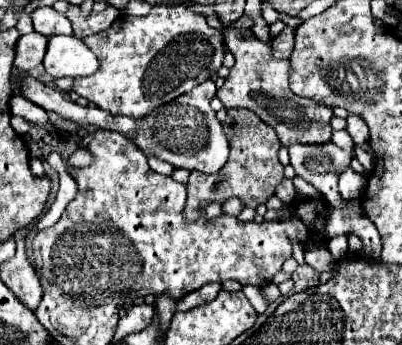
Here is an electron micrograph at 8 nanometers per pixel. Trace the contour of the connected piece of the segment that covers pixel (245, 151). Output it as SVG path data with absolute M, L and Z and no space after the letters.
M227 109L227 119L223 123L223 133L227 135L231 153L229 161L219 173L203 175L199 171L191 171L187 181L187 205L185 219L189 223L197 221L203 213L201 209L209 203L223 203L231 197L239 197L247 207L257 209L267 203L267 199L275 193L275 187L283 181L283 165L277 159L277 151L281 147L273 127L263 123L259 115L249 109Z

